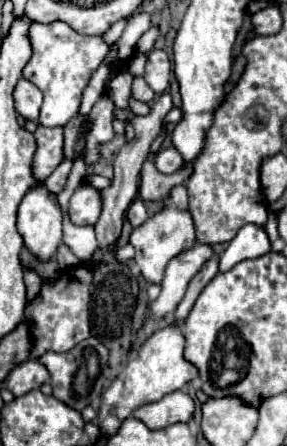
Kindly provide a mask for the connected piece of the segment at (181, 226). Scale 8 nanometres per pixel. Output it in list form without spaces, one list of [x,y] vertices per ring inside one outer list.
[[[173,207],[163,209],[161,213],[149,217],[141,227],[133,229],[131,233],[131,245],[135,247],[135,261],[141,267],[141,275],[149,281],[159,285],[163,281],[163,271],[167,263],[175,257],[181,255],[183,251],[191,249],[195,243],[195,229],[193,229],[193,219],[189,211],[179,211]]]

